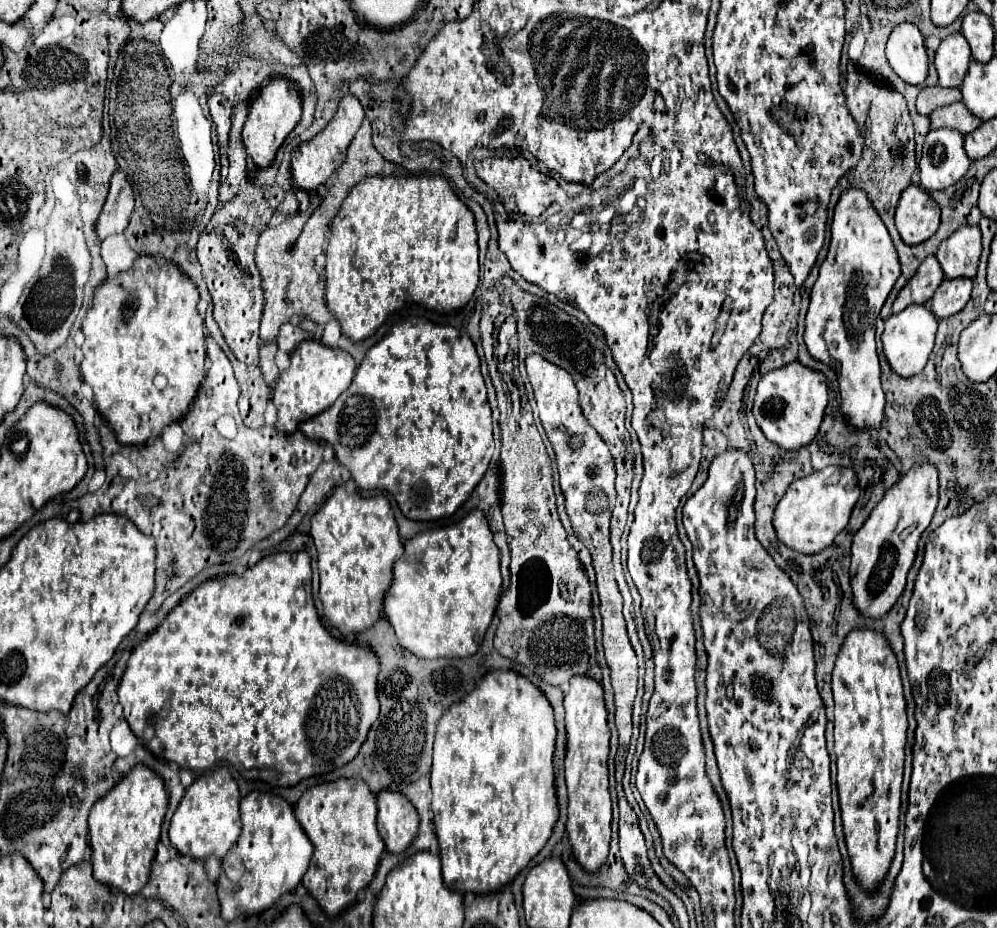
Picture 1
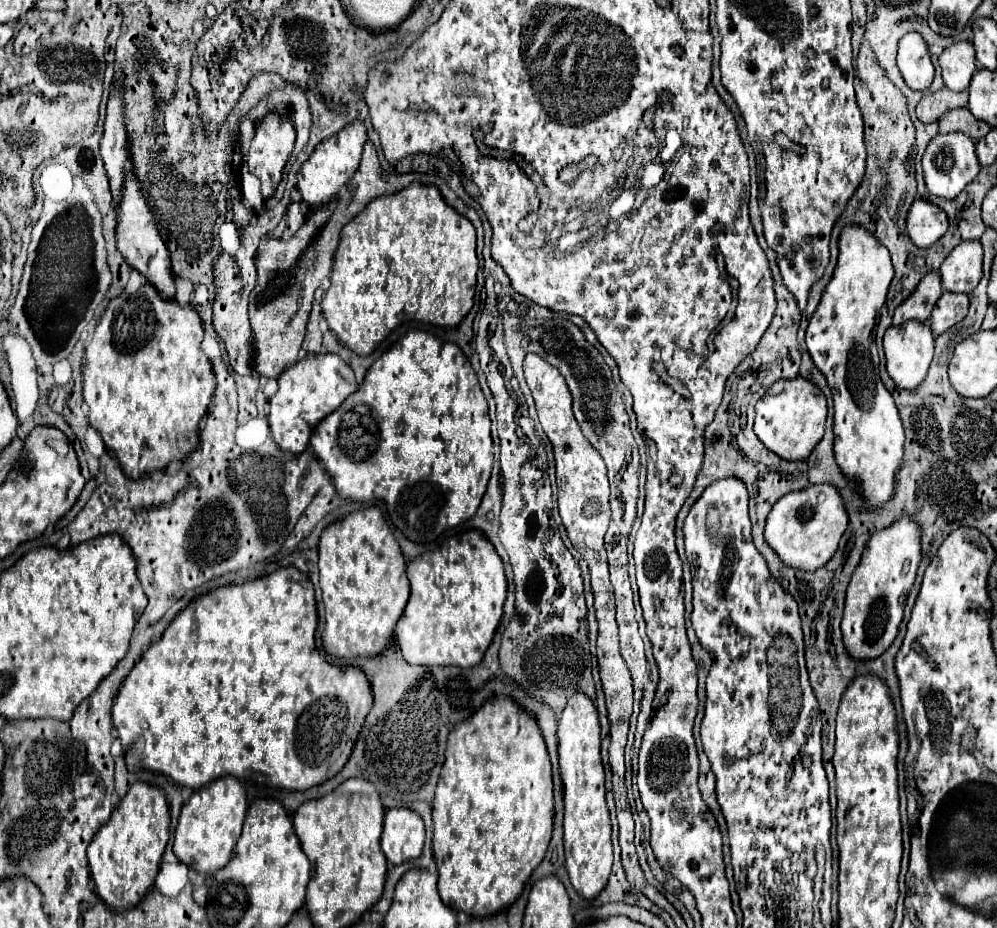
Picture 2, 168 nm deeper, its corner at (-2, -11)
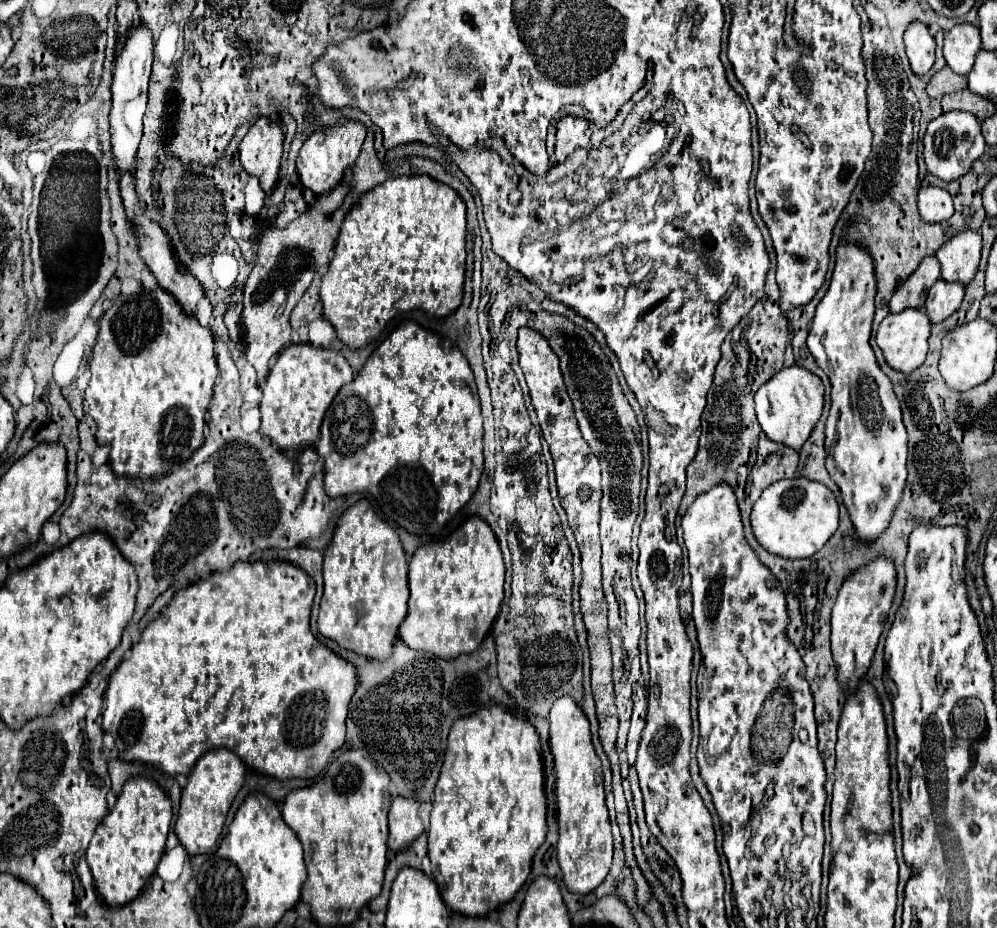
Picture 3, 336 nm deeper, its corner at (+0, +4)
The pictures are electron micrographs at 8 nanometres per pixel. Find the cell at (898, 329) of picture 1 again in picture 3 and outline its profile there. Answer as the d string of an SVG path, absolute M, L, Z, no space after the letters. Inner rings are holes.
M907 308L901 314L887 314L877 330L877 346L881 348L887 364L893 370L901 370L905 374L917 370L927 356L927 338L931 334L931 322L923 310Z

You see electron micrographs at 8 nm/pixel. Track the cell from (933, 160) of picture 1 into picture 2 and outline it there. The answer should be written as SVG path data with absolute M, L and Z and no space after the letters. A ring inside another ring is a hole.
M937 133L923 155L923 175L929 193L945 199L955 199L981 171L981 163L975 153L975 143L963 133Z

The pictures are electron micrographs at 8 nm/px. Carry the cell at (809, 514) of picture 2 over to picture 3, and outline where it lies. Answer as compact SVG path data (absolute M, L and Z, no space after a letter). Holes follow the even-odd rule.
M791 478L765 488L751 512L753 532L759 544L781 558L811 558L835 534L839 504L835 494L821 482Z

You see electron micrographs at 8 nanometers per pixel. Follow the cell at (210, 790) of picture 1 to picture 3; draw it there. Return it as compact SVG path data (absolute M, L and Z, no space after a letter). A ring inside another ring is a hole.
M227 748L221 750L213 750L207 752L205 756L201 756L201 760L195 764L193 772L189 774L189 782L183 788L181 794L181 808L177 814L177 822L175 822L175 834L181 842L181 846L191 854L205 854L209 852L221 832L223 832L223 824L227 818L227 812L237 796L237 792L244 785L246 774L246 766L235 752L229 752Z

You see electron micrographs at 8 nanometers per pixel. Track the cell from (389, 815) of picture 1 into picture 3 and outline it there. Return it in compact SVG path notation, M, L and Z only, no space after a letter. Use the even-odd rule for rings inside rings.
M403 796L393 798L389 810L389 848L393 852L405 850L423 830L425 828L419 816L419 802Z

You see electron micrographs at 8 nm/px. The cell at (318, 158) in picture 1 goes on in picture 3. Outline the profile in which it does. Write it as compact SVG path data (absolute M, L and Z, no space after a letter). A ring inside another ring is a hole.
M341 120L333 128L315 130L305 140L297 156L297 174L303 186L317 196L335 188L341 182L345 168L349 168L357 160L363 140L365 140L365 126L359 120Z

